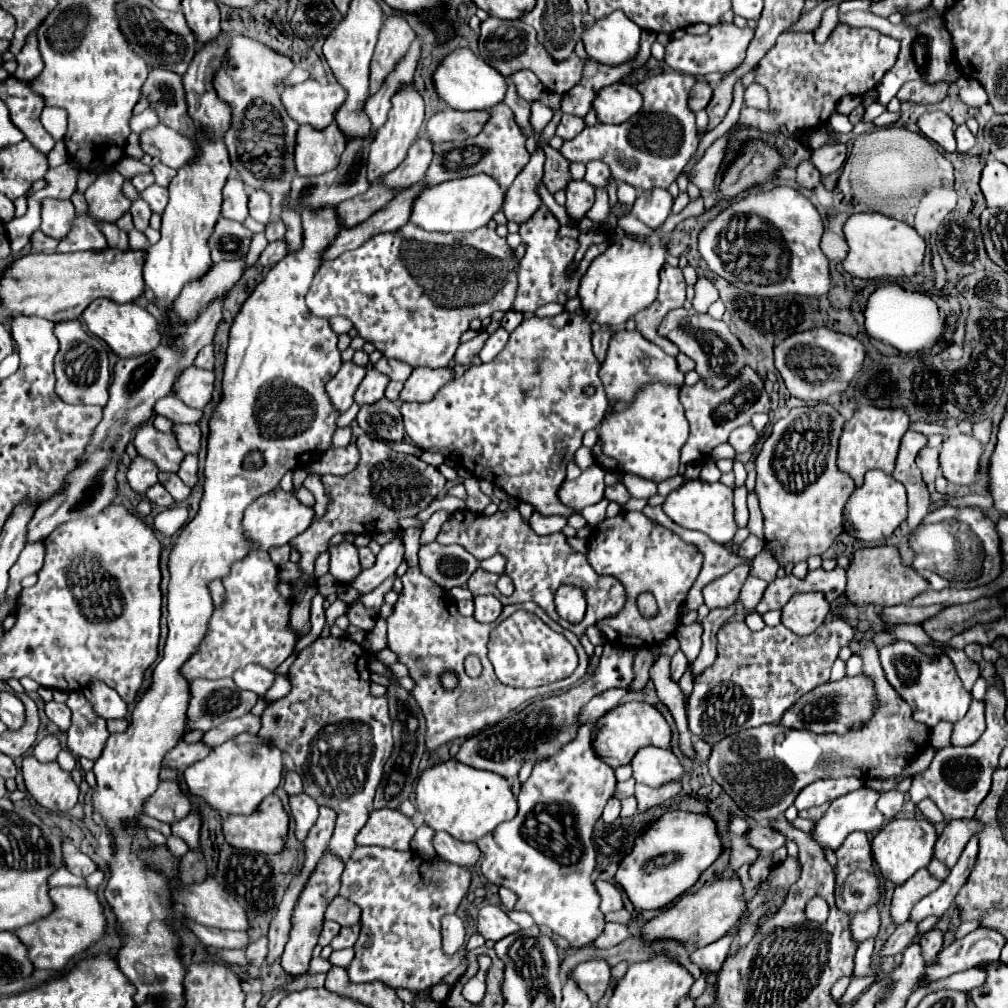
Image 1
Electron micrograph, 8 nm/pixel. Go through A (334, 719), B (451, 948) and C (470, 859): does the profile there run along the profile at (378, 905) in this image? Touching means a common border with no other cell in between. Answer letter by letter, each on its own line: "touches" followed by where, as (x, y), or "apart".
A: touches (350, 855)
B: touches (441, 938)
C: touches (452, 863)

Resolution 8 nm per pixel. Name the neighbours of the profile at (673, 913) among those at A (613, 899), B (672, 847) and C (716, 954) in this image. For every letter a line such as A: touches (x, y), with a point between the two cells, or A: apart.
A: apart
B: touches (672, 901)
C: touches (709, 943)

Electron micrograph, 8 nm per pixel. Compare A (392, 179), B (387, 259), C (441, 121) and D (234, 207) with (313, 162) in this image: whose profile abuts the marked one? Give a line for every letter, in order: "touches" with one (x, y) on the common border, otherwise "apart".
A: apart
B: apart
C: apart
D: apart

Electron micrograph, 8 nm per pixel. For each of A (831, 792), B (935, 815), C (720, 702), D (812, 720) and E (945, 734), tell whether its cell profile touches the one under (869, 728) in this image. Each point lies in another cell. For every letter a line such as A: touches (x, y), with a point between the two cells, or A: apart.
A: touches (825, 778)
B: apart
C: touches (743, 730)
D: touches (835, 732)
E: touches (929, 736)

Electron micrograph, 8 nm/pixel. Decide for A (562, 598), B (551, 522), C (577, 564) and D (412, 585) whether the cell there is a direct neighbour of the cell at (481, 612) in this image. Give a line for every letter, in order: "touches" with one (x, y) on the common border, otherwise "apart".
A: apart
B: apart
C: touches (491, 595)
D: touches (487, 623)

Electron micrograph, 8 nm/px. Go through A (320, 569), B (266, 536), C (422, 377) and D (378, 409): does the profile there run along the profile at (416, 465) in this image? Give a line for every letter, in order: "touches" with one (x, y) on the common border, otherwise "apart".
A: touches (315, 560)
B: touches (302, 531)
C: apart
D: touches (376, 437)

